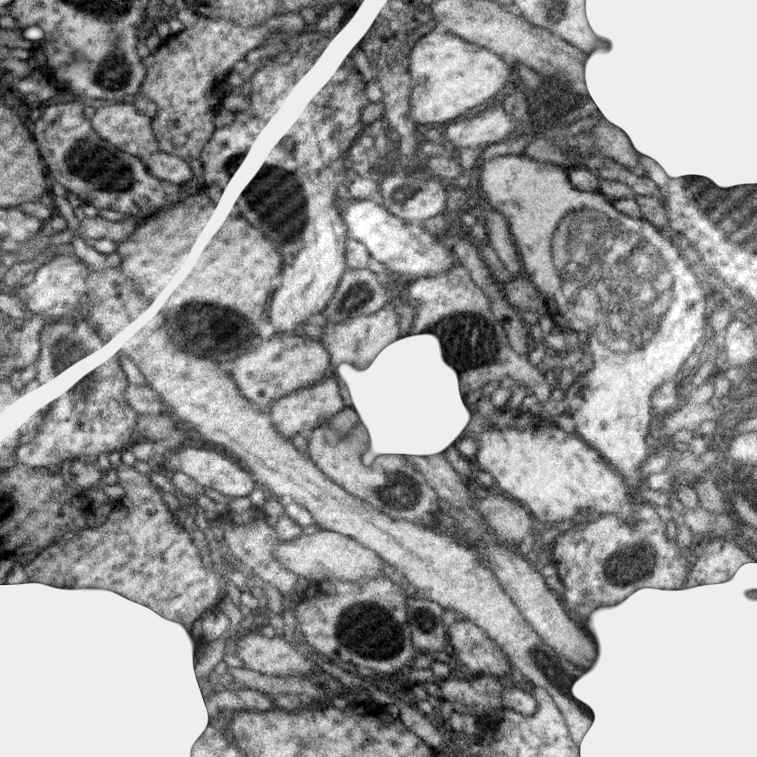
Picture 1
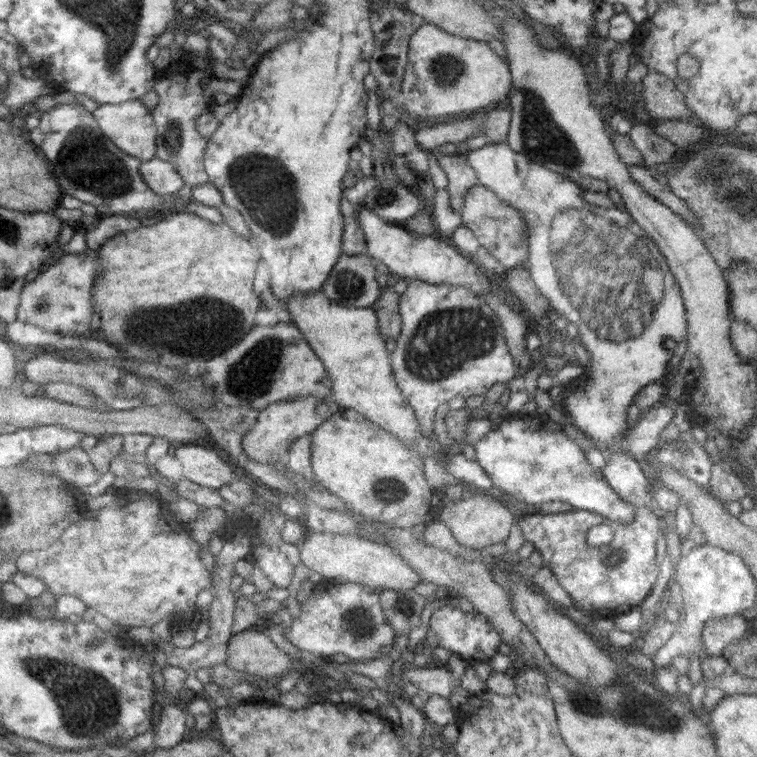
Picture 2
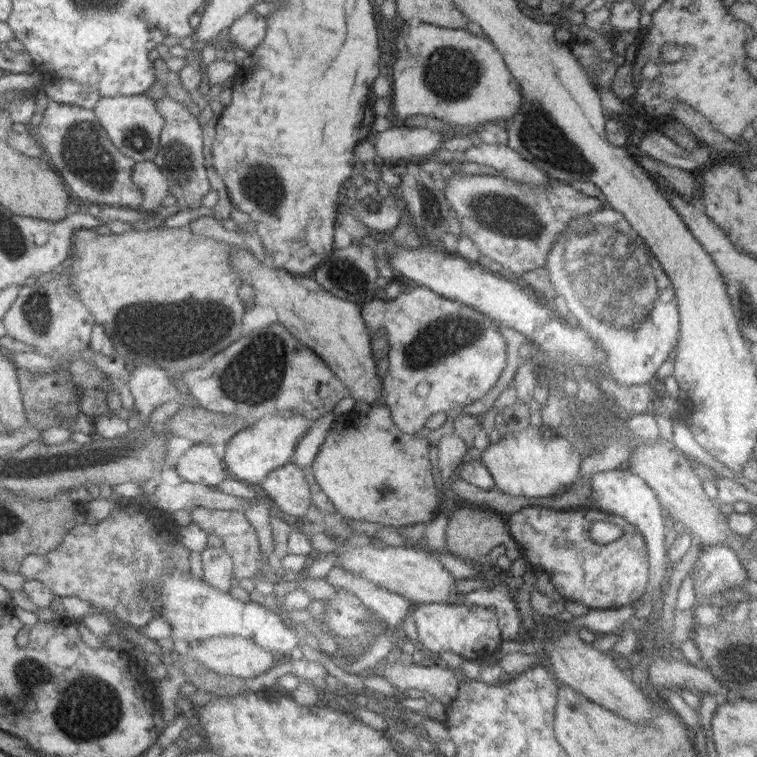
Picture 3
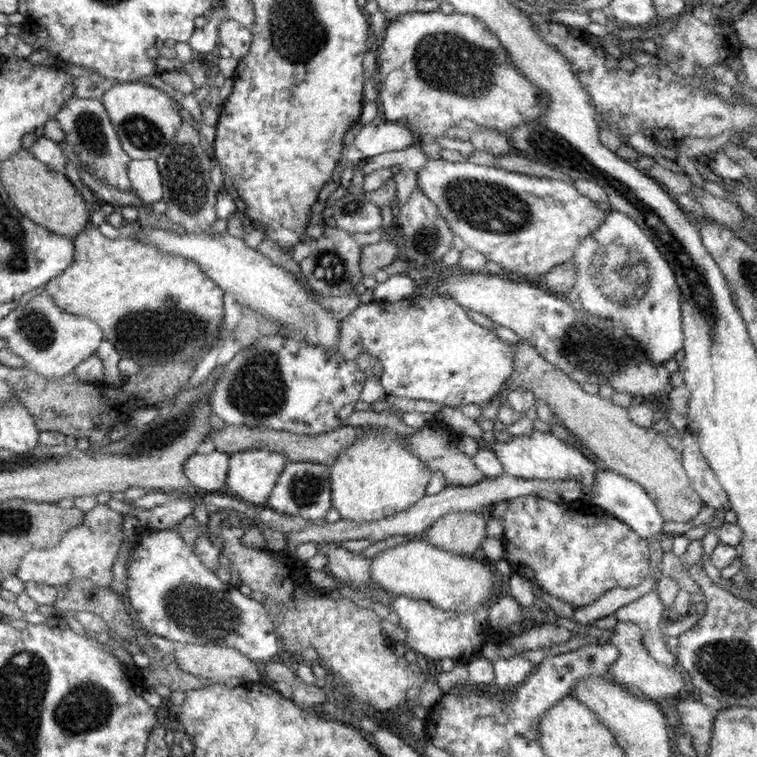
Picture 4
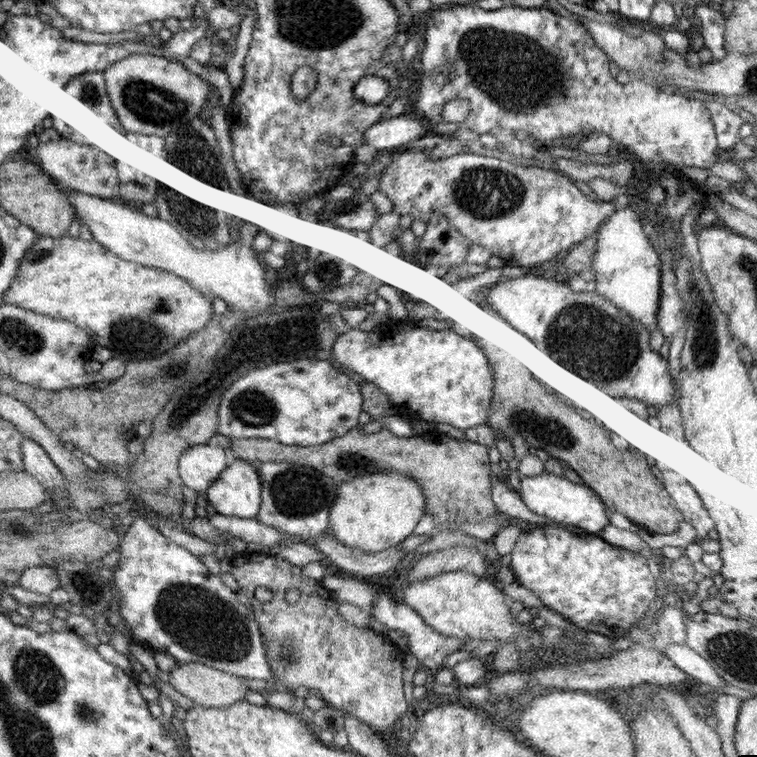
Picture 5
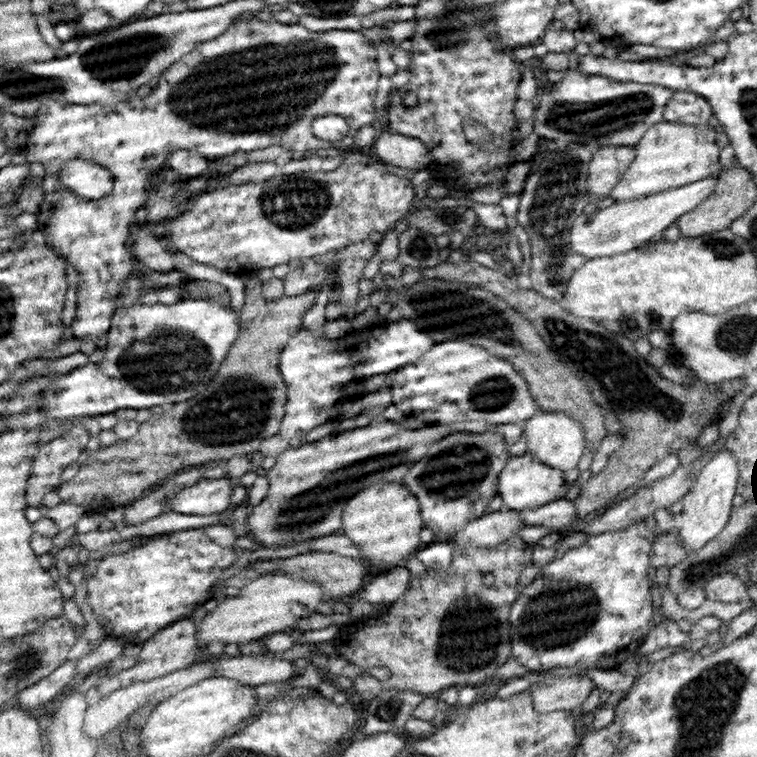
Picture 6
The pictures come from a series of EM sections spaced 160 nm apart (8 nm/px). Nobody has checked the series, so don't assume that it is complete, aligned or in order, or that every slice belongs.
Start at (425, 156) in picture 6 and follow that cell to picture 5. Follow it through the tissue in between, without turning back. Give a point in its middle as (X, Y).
(397, 131)

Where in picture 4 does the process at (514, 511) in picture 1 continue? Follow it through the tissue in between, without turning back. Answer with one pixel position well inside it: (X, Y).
(467, 532)

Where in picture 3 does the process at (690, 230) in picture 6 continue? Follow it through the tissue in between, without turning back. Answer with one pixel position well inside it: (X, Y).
(26, 187)

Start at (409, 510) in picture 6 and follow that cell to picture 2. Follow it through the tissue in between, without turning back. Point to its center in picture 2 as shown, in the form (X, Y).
(380, 478)

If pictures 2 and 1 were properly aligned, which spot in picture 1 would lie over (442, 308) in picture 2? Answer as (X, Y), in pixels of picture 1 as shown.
(447, 312)

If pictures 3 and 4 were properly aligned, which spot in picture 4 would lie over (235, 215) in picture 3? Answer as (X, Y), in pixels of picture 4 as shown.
(231, 217)

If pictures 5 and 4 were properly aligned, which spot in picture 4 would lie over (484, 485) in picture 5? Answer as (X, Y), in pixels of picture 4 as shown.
(476, 461)

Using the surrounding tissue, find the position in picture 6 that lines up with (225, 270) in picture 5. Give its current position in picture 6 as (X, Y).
(526, 253)

